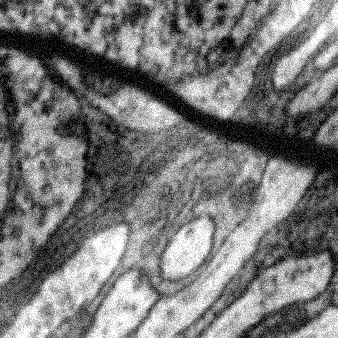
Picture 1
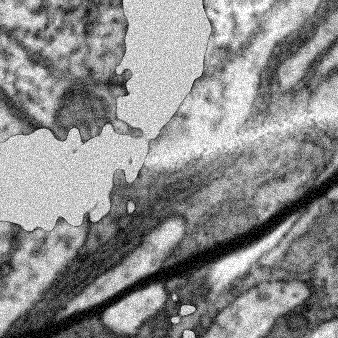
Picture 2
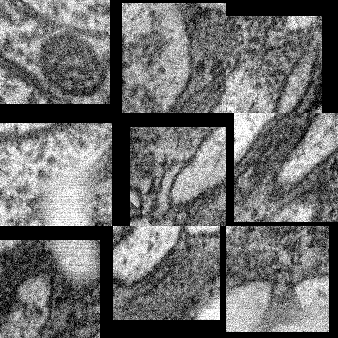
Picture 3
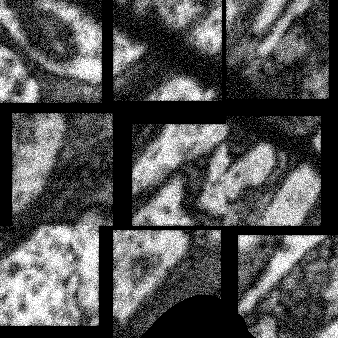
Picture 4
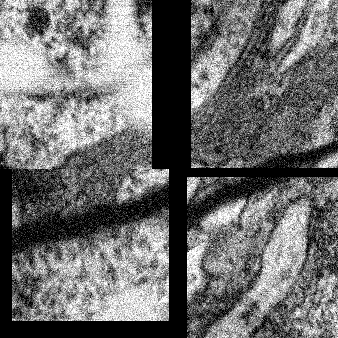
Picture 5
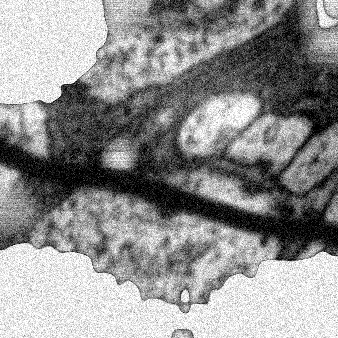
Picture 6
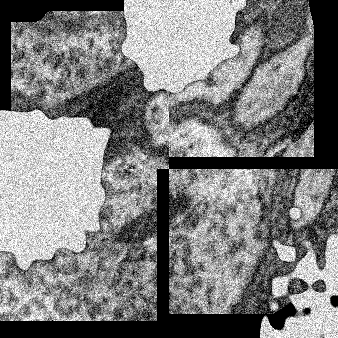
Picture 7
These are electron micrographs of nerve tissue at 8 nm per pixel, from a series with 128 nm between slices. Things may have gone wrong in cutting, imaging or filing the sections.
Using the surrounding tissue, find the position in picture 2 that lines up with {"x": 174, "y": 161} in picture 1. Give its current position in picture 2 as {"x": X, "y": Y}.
{"x": 185, "y": 220}

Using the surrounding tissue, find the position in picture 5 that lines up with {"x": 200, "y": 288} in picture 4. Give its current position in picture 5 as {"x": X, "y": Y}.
{"x": 194, "y": 322}

